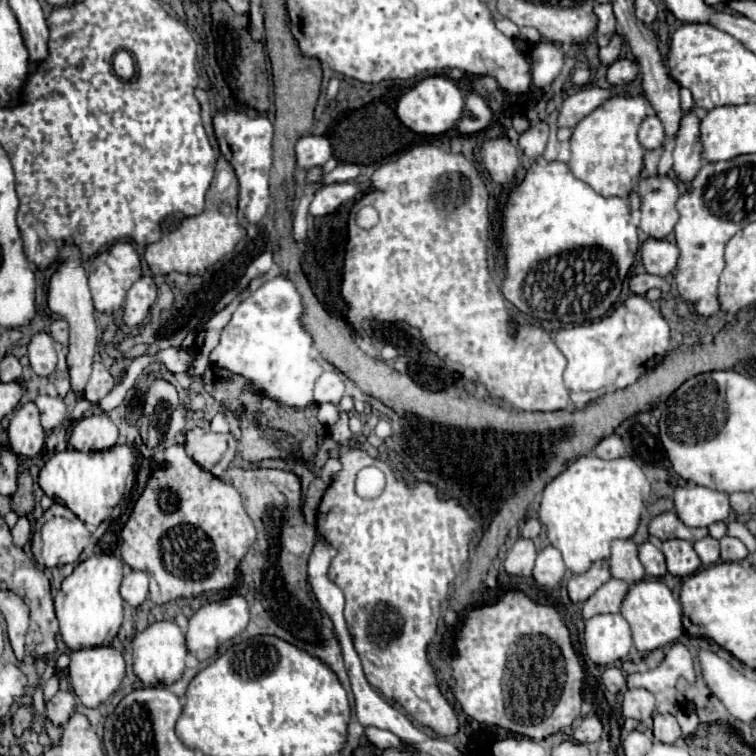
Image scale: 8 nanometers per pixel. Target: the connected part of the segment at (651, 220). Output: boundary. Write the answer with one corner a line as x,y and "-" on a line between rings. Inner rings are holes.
670,177
640,179
638,193
642,197
640,229
652,239
666,239
680,217
676,211
676,199
680,197
676,183

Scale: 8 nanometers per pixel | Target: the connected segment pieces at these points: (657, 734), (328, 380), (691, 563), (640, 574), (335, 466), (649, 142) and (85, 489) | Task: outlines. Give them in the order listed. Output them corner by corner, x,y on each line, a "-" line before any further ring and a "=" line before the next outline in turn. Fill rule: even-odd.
654,715
654,739
662,743
674,743
682,737
682,731
676,727
676,717
672,715
=
328,369
322,373
322,377
316,381
316,389
314,389
314,397
318,403
340,403
342,399
342,391
336,391
340,385
340,373
336,369
=
672,539
672,541
664,541
662,543
662,553
666,557
666,565
668,571
676,577
686,577
692,575
700,569
702,561
696,555
692,543
682,541
682,539
=
632,539
614,541
610,557
610,573
628,585
644,579
644,567
638,561
638,547
=
328,459
326,463
324,463
324,467
322,467
322,481
324,483
330,483
332,481
332,475
336,473
340,469
340,463
338,463
338,459
=
646,117
640,125
638,139
644,149
660,149
664,143
664,127
658,117
=
114,445
104,451
76,451
66,449
52,455
46,465
40,469
38,485
40,489
58,503
64,503
76,517
84,523
100,525
104,519
110,519
112,509
124,495
126,479
132,471
136,457
128,445

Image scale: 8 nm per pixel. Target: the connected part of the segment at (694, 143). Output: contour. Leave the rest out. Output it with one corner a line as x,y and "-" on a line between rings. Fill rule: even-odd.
694,113
684,115
680,123
680,131
676,135
676,147
674,147
674,173
678,181
690,183
696,173
702,167
702,157
700,157
700,121

